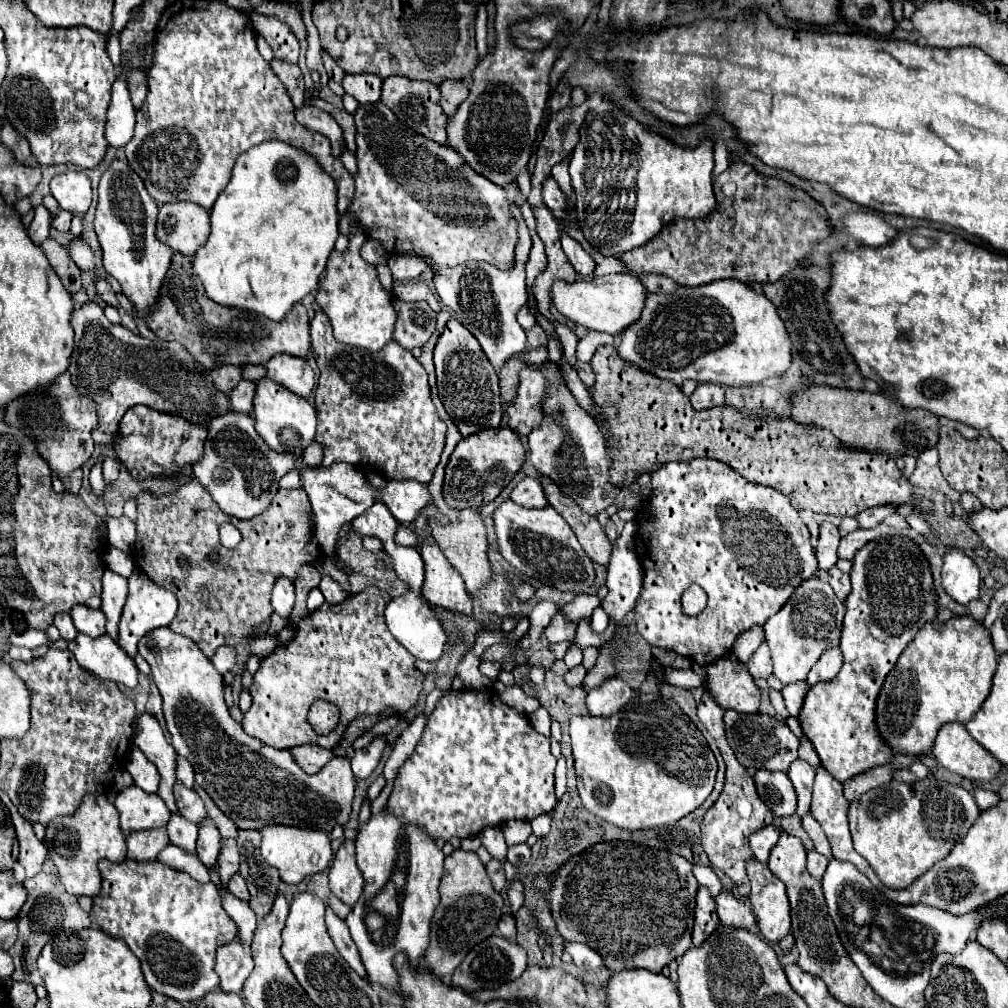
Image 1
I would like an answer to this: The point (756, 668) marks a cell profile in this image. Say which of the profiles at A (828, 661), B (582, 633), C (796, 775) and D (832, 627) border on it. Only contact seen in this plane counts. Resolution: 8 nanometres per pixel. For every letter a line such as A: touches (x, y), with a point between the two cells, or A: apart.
A: apart
B: apart
C: apart
D: touches (770, 655)

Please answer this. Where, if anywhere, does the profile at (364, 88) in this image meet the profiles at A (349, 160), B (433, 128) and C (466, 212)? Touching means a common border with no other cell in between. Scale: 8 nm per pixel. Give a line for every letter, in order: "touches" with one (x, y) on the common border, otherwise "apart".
A: apart
B: touches (381, 90)
C: touches (369, 104)

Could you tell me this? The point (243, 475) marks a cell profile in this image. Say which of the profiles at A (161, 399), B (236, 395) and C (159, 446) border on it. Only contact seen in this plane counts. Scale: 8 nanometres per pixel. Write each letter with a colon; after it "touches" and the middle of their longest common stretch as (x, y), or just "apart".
A: touches (217, 416)
B: touches (241, 412)
C: touches (204, 447)

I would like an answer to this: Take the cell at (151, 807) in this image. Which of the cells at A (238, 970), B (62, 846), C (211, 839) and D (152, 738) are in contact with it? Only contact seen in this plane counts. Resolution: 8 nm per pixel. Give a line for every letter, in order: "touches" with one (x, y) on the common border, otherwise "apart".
A: apart
B: touches (118, 820)
C: apart
D: touches (164, 802)

